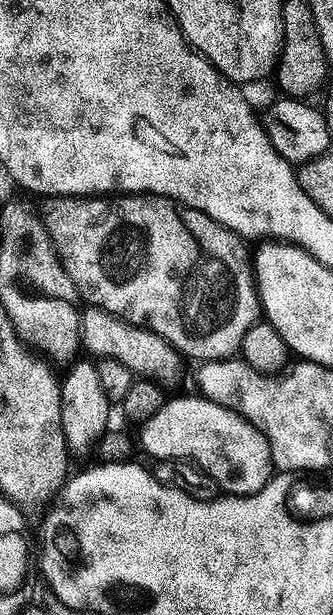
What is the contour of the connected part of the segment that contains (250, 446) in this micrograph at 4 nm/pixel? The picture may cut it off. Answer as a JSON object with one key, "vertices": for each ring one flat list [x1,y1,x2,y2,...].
{"vertices":[[202,395,172,396,148,421,142,422,139,441,155,461,190,461,219,484,224,494,247,497,261,491,273,476,265,435,240,413,221,407]]}

